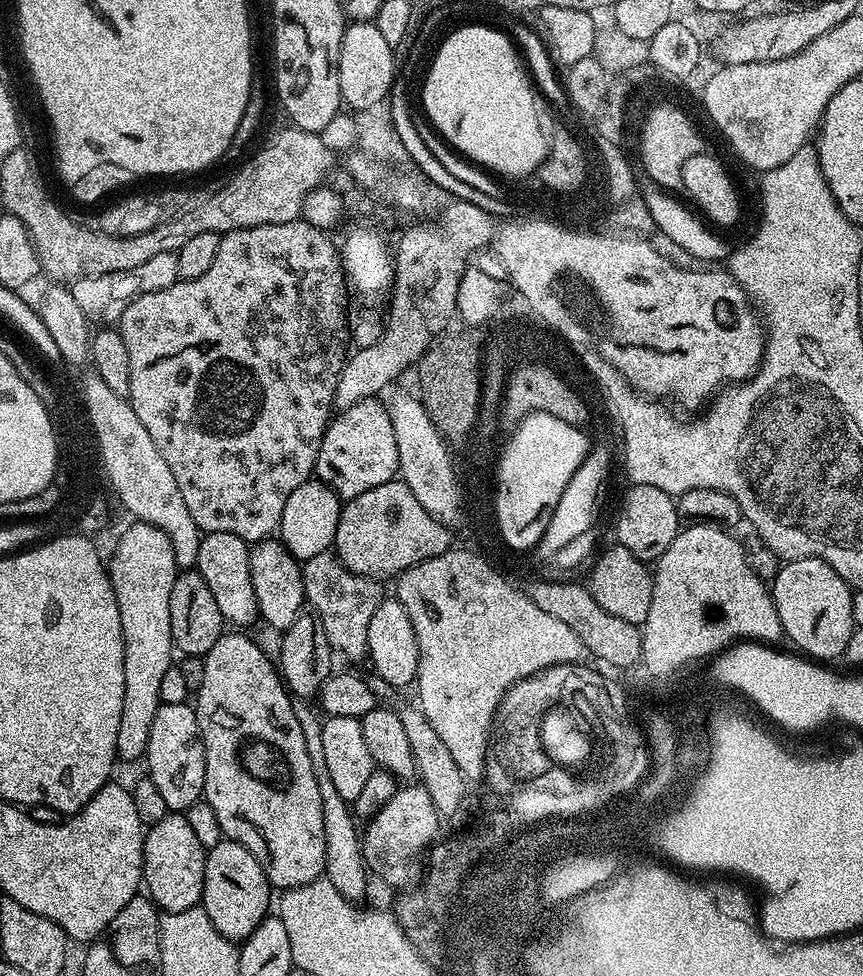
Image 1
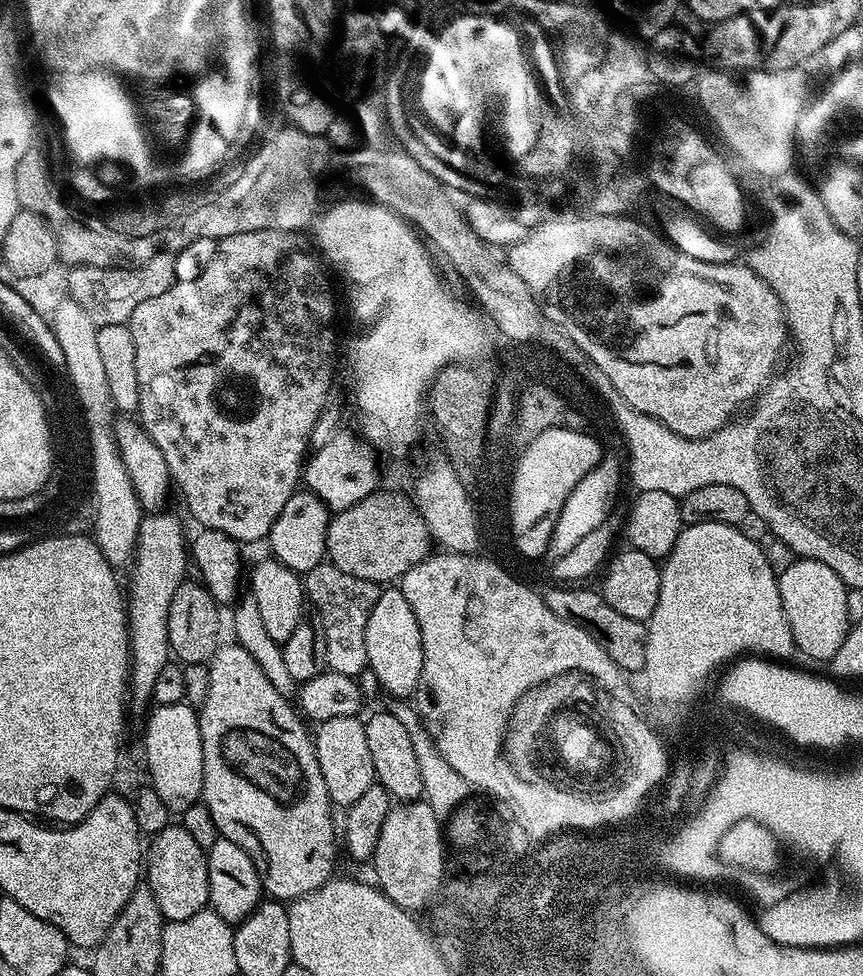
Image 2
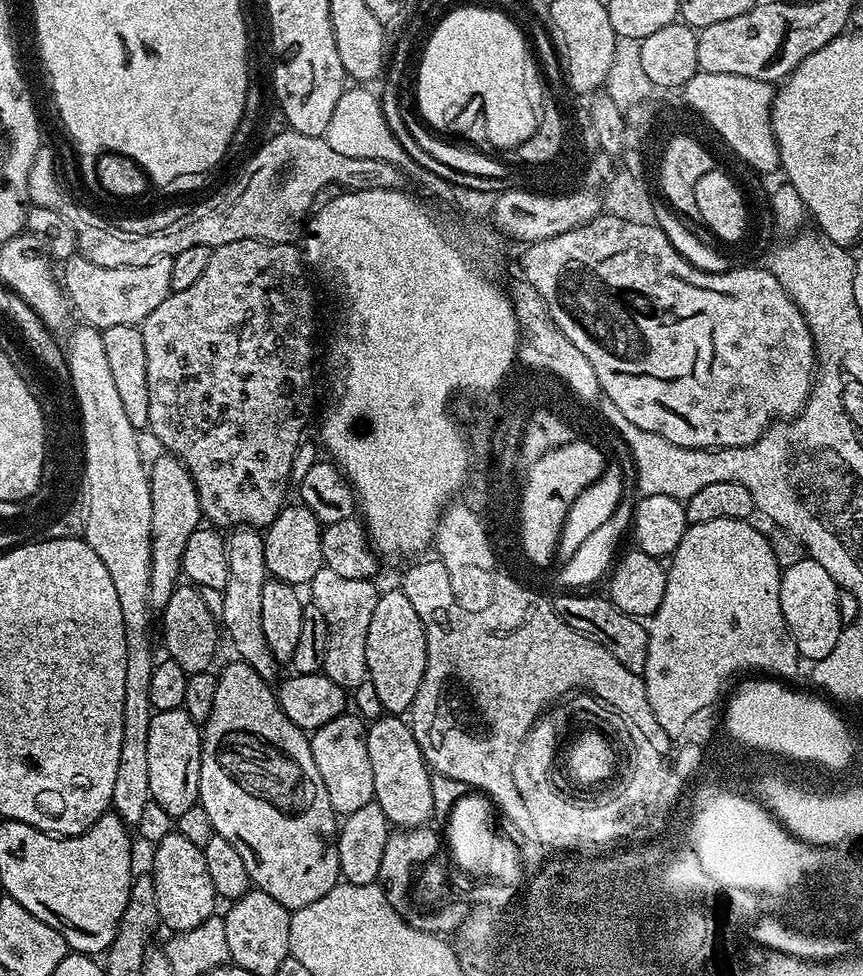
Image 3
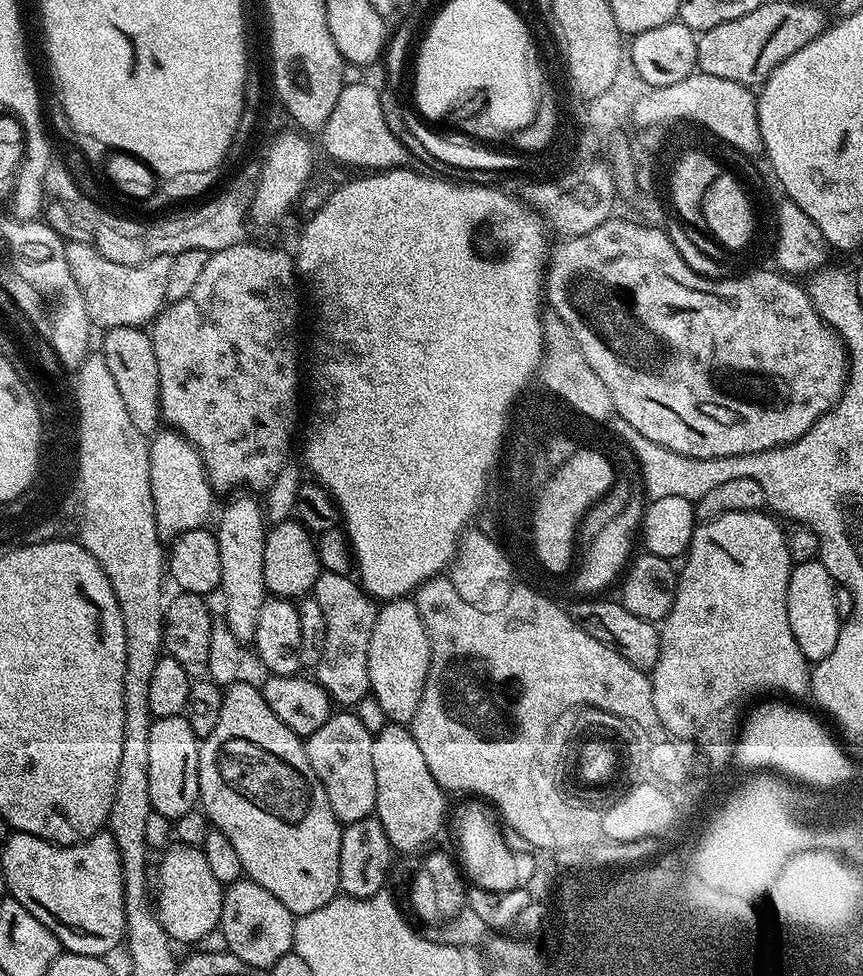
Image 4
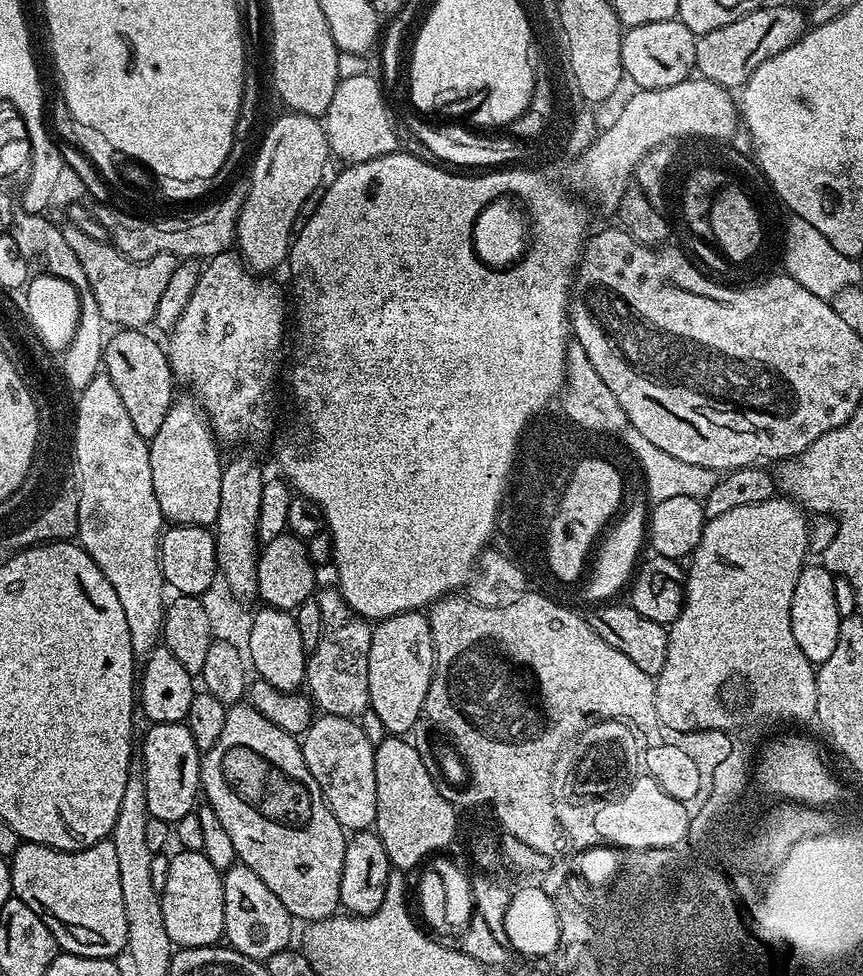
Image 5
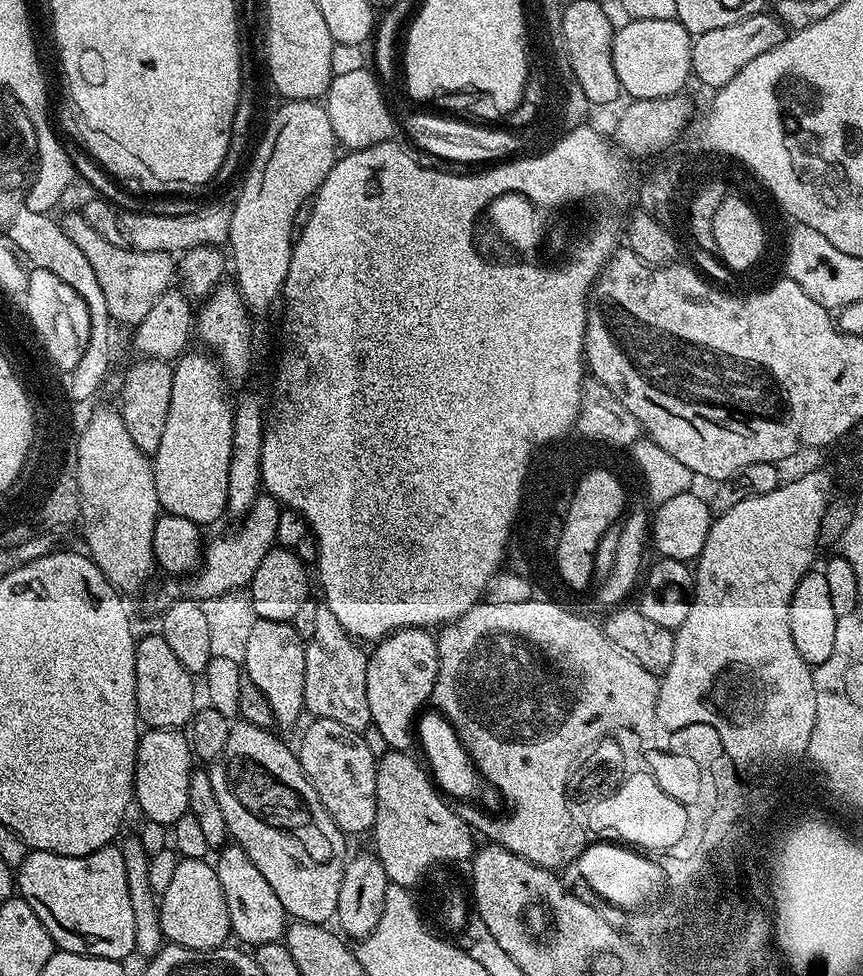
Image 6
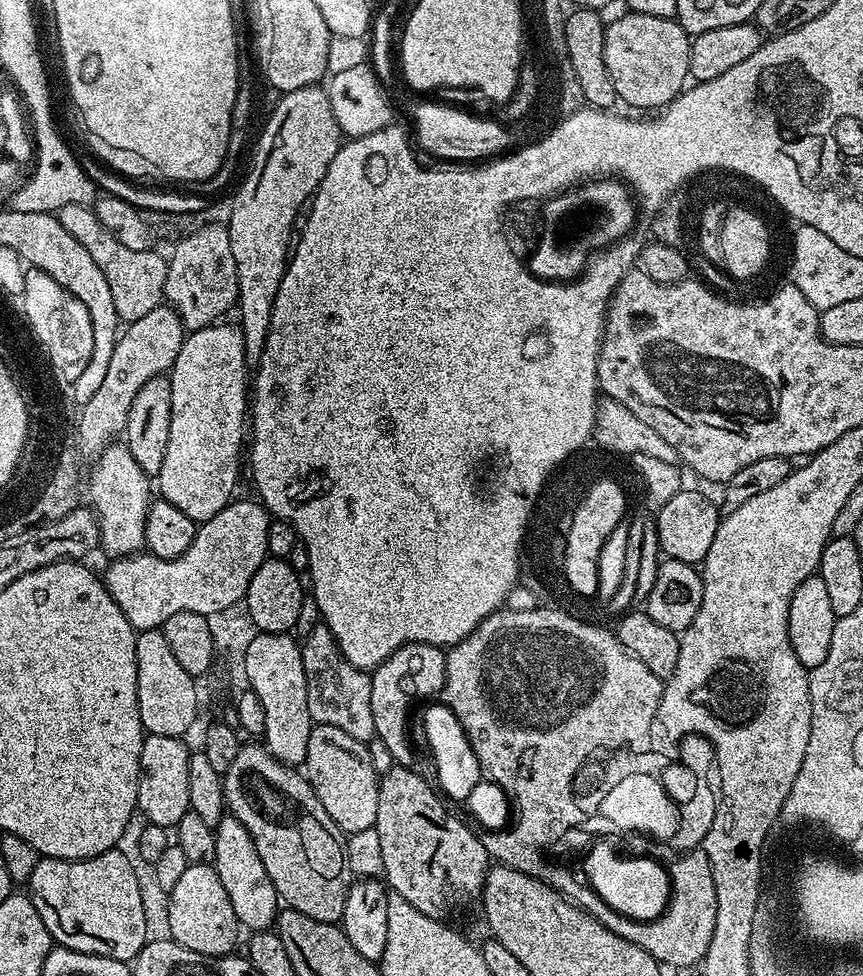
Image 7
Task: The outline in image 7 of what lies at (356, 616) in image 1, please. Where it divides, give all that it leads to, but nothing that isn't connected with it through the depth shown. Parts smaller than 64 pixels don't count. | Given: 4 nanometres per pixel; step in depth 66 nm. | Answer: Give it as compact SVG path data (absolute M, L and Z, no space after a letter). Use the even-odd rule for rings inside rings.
M322 622L308 636L303 637L302 666L306 670L306 698L313 725L325 724L346 730L350 738L365 742L375 737L374 714L370 714L370 686L372 677L356 668L344 657L332 631Z

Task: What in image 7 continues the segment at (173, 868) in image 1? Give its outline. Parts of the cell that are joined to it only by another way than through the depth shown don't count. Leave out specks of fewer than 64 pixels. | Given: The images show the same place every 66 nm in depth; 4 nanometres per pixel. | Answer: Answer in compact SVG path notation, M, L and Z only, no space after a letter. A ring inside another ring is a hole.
M189 864L168 896L171 939L186 946L186 950L206 956L226 956L235 949L232 947L242 926L234 914L234 906L230 906L230 894L226 894L226 886L222 886L222 878L218 878L213 865Z

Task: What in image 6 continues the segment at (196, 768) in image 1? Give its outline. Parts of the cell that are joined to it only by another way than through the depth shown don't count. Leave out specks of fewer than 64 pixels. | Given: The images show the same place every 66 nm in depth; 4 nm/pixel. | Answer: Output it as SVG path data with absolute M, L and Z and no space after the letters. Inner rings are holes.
M148 728L138 742L136 751L136 786L134 804L144 811L144 820L171 826L188 811L190 802L190 774L194 757L189 737L175 728Z

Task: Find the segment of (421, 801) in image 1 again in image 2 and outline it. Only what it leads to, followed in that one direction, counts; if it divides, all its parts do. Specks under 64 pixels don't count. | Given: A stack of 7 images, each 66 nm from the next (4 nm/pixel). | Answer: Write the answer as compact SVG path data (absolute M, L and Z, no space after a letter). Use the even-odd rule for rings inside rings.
M400 802L390 809L386 814L386 822L382 822L382 834L378 834L378 846L374 846L370 867L376 871L375 883L380 891L404 912L419 914L428 903L427 908L433 903L446 880L446 836L442 831L441 820L435 816L428 804Z

